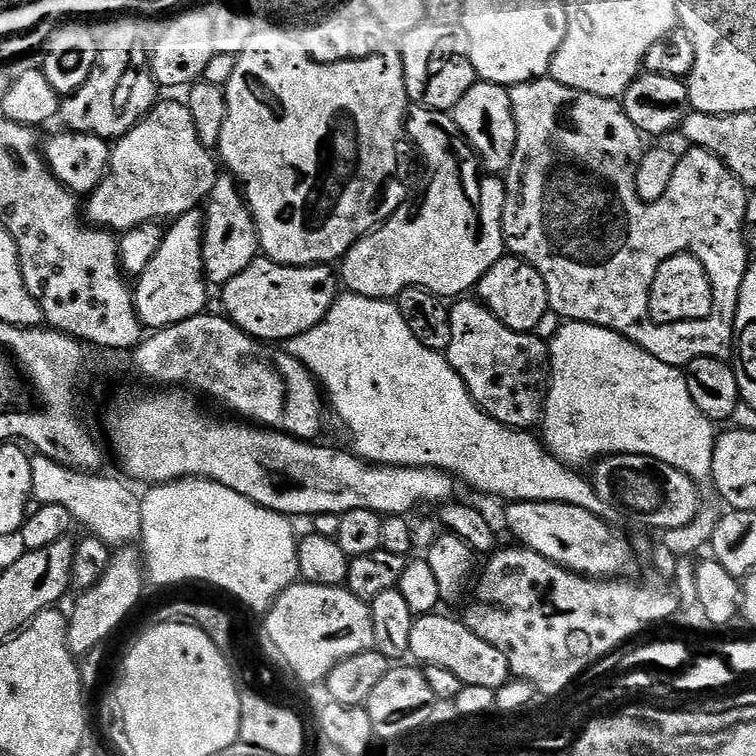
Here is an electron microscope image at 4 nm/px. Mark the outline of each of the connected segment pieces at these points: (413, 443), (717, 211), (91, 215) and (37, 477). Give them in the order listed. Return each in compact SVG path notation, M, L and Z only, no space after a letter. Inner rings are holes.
M345 291L343 294L337 295L334 306L328 311L326 318L322 322L318 322L318 326L283 341L282 348L296 360L301 360L322 385L331 411L333 408L340 415L341 422L348 427L348 432L352 435L353 446L351 445L351 447L354 449L355 455L359 456L361 460L369 461L377 466L391 466L393 468L437 468L440 472L448 472L456 477L457 481L464 483L465 480L470 487L477 488L478 491L485 492L488 496L501 496L504 502L529 500L530 502L568 503L570 506L588 510L590 514L596 515L609 525L620 524L618 523L622 519L620 509L614 507L610 502L606 502L602 498L602 494L598 494L598 490L592 485L592 481L587 475L563 464L557 456L553 456L544 447L537 437L536 440L532 437L531 431L508 428L502 422L495 420L493 416L486 415L474 402L474 398L469 394L468 387L462 382L462 378L450 366L447 355L430 350L430 346L422 346L422 342L418 342L418 338L414 338L410 326L406 326L406 318L402 318L399 307L392 300L375 300Z
M541 78L532 81L531 84L514 84L510 88L510 106L514 110L514 122L518 130L514 158L510 162L506 173L506 202L504 203L504 242L507 251L513 256L519 256L538 274L542 274L542 282L546 282L548 291L548 307L560 315L561 321L590 322L594 326L606 326L618 334L622 334L630 342L642 346L658 362L666 362L670 366L683 369L694 358L718 358L731 361L734 356L734 337L736 334L736 311L740 301L742 282L746 278L746 270L750 263L750 249L746 239L744 223L746 222L746 206L750 195L749 189L723 164L713 152L707 152L701 148L689 147L685 156L681 155L676 161L674 178L670 181L670 187L662 198L658 198L653 204L646 204L636 189L637 157L616 156L616 119L621 119L622 104L619 99L611 100L594 94L586 94L582 90L574 90L570 86L562 86L557 80ZM679 252L691 252L696 255L705 267L709 276L710 286L713 288L713 312L702 321L678 322L676 325L659 325L651 320L648 303L651 296L651 284L654 282L659 266L672 255Z
M176 100L157 103L143 120L139 120L122 139L115 141L108 172L103 182L87 197L87 223L123 234L143 224L171 222L190 210L200 208L207 201L218 175L217 161L214 156L212 161L212 156L213 153L198 138L198 130L194 130L194 118L190 118L187 103L180 101L179 104Z
M39 454L32 456L34 482L32 494L41 504L63 506L70 510L73 521L80 524L91 535L104 540L113 549L119 550L132 546L140 540L142 530L141 497L131 488L131 483L123 484L120 480L107 480L104 474L80 472L77 468L67 468Z

